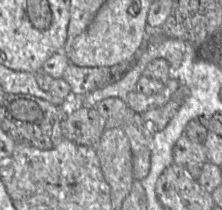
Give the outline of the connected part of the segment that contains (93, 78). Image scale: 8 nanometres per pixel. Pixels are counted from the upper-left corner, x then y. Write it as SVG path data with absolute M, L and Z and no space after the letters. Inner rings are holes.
M71 62L65 68L62 78L70 85L73 95L84 95L113 83L110 67L80 67Z

